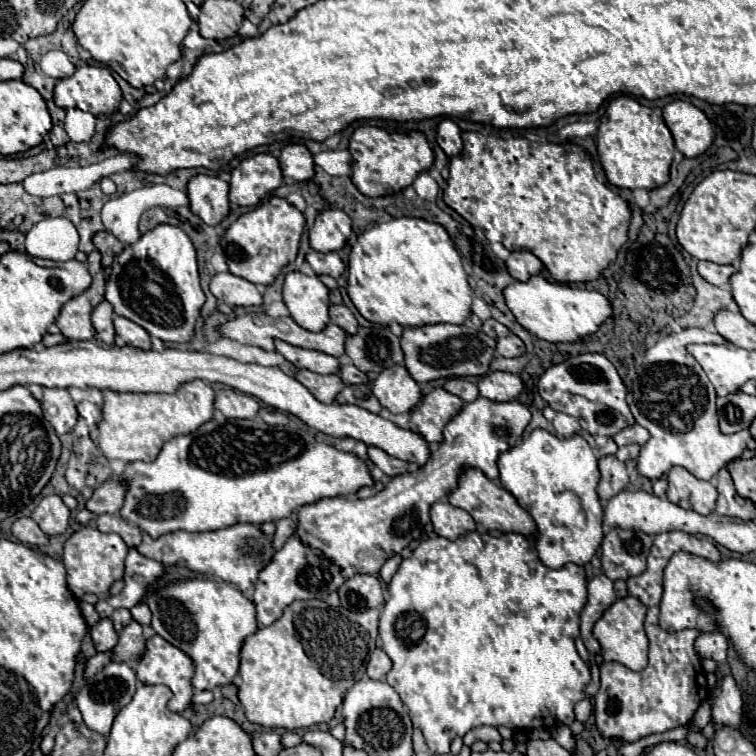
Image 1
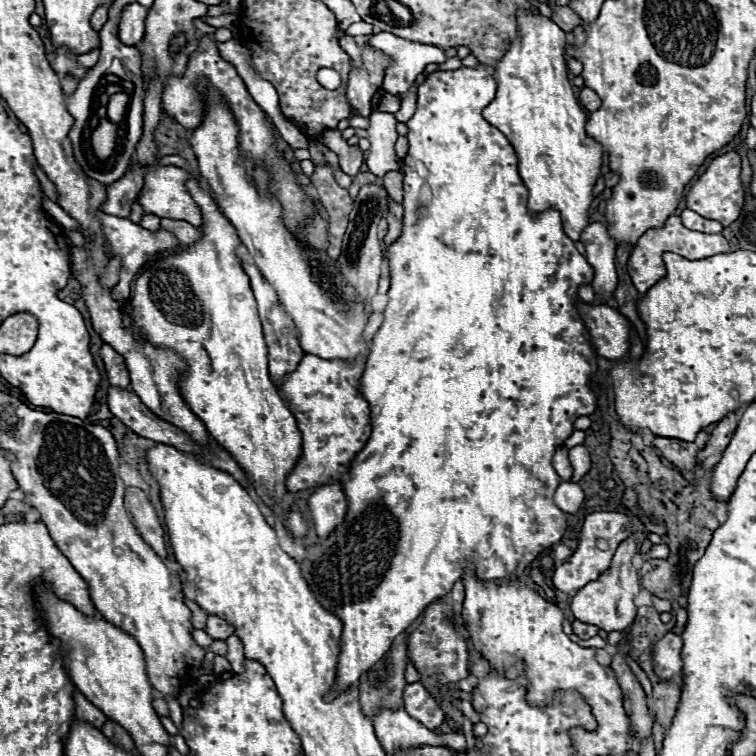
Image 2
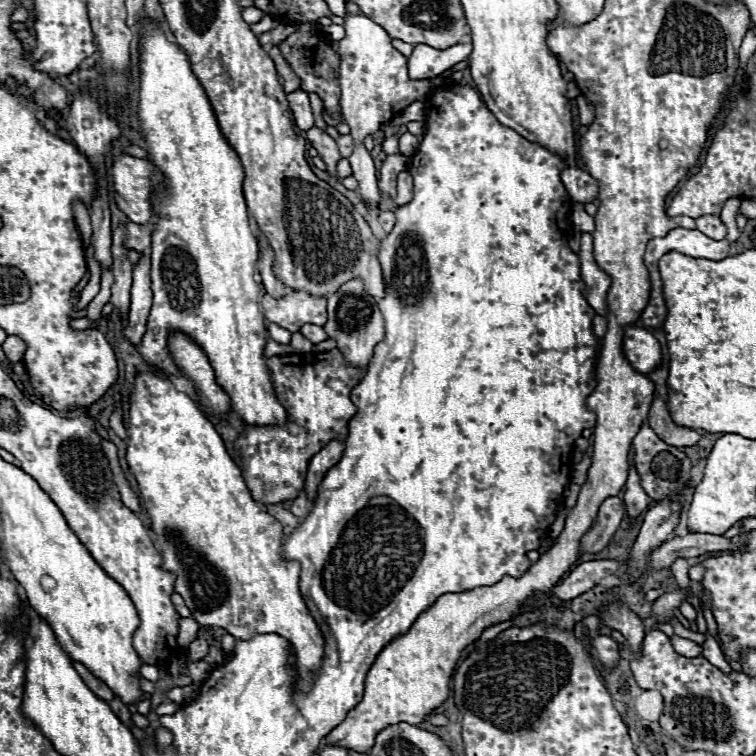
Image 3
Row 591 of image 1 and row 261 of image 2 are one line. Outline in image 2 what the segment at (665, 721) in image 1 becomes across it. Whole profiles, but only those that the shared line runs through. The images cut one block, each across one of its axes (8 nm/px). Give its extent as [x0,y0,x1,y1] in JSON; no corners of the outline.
[628,216,730,294]

